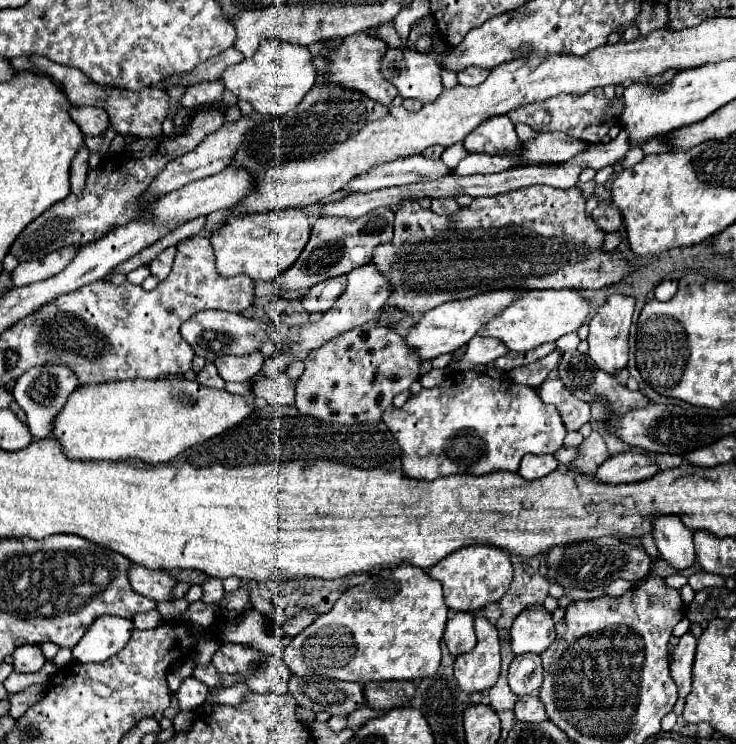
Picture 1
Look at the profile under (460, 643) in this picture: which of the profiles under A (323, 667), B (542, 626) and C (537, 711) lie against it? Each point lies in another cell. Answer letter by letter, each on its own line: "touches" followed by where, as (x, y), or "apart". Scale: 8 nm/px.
A: touches (445, 628)
B: apart
C: apart

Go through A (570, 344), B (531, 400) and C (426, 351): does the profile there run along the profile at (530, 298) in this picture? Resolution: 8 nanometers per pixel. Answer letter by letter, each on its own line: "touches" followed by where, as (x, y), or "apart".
A: touches (565, 334)
B: apart
C: touches (500, 311)

